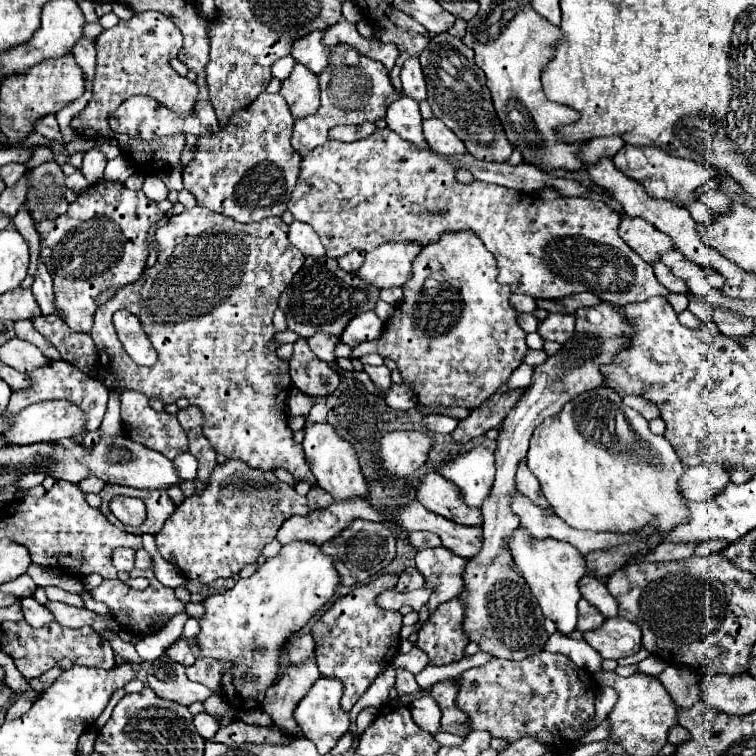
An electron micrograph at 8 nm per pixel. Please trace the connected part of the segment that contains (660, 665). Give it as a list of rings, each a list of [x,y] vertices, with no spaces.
[[[647,656],[645,660],[641,660],[639,664],[637,664],[637,670],[639,672],[643,672],[643,674],[649,674],[649,676],[657,676],[659,672],[663,672],[667,668],[667,662],[665,660],[661,660],[661,658],[657,658],[657,656]]]

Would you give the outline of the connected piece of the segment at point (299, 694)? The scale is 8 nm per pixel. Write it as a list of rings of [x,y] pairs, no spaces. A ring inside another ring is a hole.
[[[313,656],[309,660],[303,660],[301,664],[287,666],[275,686],[269,686],[263,700],[263,710],[273,718],[273,724],[277,724],[289,734],[299,732],[299,726],[293,720],[293,710],[305,696],[307,688],[313,684],[313,680],[317,680],[317,676],[319,670],[317,660]]]

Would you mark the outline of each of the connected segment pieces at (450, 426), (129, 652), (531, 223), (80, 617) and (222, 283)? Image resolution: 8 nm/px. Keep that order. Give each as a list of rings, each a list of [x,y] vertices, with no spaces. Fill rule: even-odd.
[[[429,414],[423,418],[423,424],[425,424],[425,428],[429,428],[433,432],[447,434],[447,432],[453,432],[457,428],[459,420],[453,416],[445,416],[445,414]]]
[[[101,632],[101,636],[111,642],[111,648],[115,650],[115,654],[119,654],[121,658],[125,658],[129,664],[141,666],[143,660],[139,658],[139,654],[137,654],[137,650],[135,650],[135,646],[133,646],[131,642],[123,642],[123,640],[121,640],[117,634],[113,634],[113,632]]]
[[[377,128],[371,136],[365,136],[365,138],[357,140],[357,142],[327,140],[325,144],[313,148],[303,158],[303,162],[301,162],[301,174],[299,174],[297,186],[295,186],[295,190],[291,194],[291,200],[289,200],[289,212],[295,216],[295,220],[313,226],[313,230],[319,234],[319,238],[321,238],[321,242],[323,242],[323,246],[327,250],[327,256],[331,256],[331,258],[345,256],[345,254],[349,254],[353,250],[369,252],[369,250],[373,250],[373,248],[377,248],[379,244],[385,244],[385,242],[417,242],[421,246],[427,246],[431,242],[437,242],[441,238],[441,234],[445,234],[445,232],[471,230],[473,234],[477,234],[483,240],[487,250],[497,258],[497,266],[499,266],[497,280],[501,284],[509,284],[511,292],[521,292],[521,294],[529,294],[533,298],[551,298],[551,300],[559,300],[559,298],[565,298],[565,296],[577,294],[577,292],[593,292],[595,296],[601,296],[601,300],[611,302],[611,304],[621,304],[621,306],[629,304],[629,302],[643,302],[643,300],[647,300],[651,296],[665,296],[665,294],[669,294],[669,290],[657,282],[657,278],[653,274],[653,266],[647,264],[645,260],[641,260],[639,254],[633,252],[619,238],[617,228],[619,228],[621,216],[617,212],[613,212],[605,202],[595,202],[595,200],[589,200],[589,198],[555,198],[555,200],[537,198],[537,200],[533,200],[527,194],[513,192],[511,188],[503,188],[503,186],[497,186],[497,184],[481,182],[481,180],[473,180],[471,184],[461,184],[461,182],[457,182],[455,174],[457,174],[457,168],[453,168],[449,156],[439,156],[433,150],[421,150],[421,148],[413,150],[407,140],[401,140],[401,136],[397,136],[397,132],[393,132],[389,128]]]
[[[47,602],[47,608],[59,624],[69,626],[69,628],[81,628],[85,624],[91,624],[93,616],[95,616],[87,608],[75,608],[75,606],[69,606],[63,602]]]
[[[195,206],[183,214],[171,216],[165,226],[157,228],[155,240],[161,246],[155,266],[145,268],[139,282],[119,290],[95,312],[95,324],[91,328],[99,354],[99,372],[95,378],[101,380],[101,384],[105,384],[111,392],[135,390],[145,394],[149,400],[157,398],[161,402],[177,402],[179,398],[187,398],[189,404],[203,410],[203,432],[219,454],[241,460],[251,468],[265,472],[283,468],[291,472],[297,482],[307,478],[311,484],[315,484],[309,464],[305,462],[303,448],[293,442],[293,432],[287,426],[285,400],[291,390],[289,364],[277,358],[277,342],[273,342],[273,314],[277,310],[277,298],[289,286],[293,274],[305,260],[301,250],[287,240],[285,222],[281,218],[265,218],[253,224],[239,224],[227,216]],[[143,280],[159,280],[159,288],[153,288],[155,284],[147,284]],[[137,298],[137,316],[159,356],[149,368],[135,364],[125,354],[121,342],[117,340],[115,328],[111,328],[111,316],[117,310],[133,310]]]

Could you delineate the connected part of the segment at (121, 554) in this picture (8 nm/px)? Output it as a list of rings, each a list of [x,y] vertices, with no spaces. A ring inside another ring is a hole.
[[[119,548],[117,552],[113,552],[113,566],[117,570],[125,570],[125,572],[131,572],[133,570],[133,558],[135,558],[135,552],[129,550],[129,548]]]

